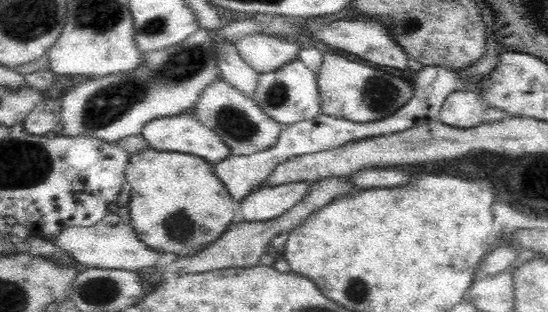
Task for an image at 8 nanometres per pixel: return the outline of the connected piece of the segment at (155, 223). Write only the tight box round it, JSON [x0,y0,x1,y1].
[126,147,235,255]

